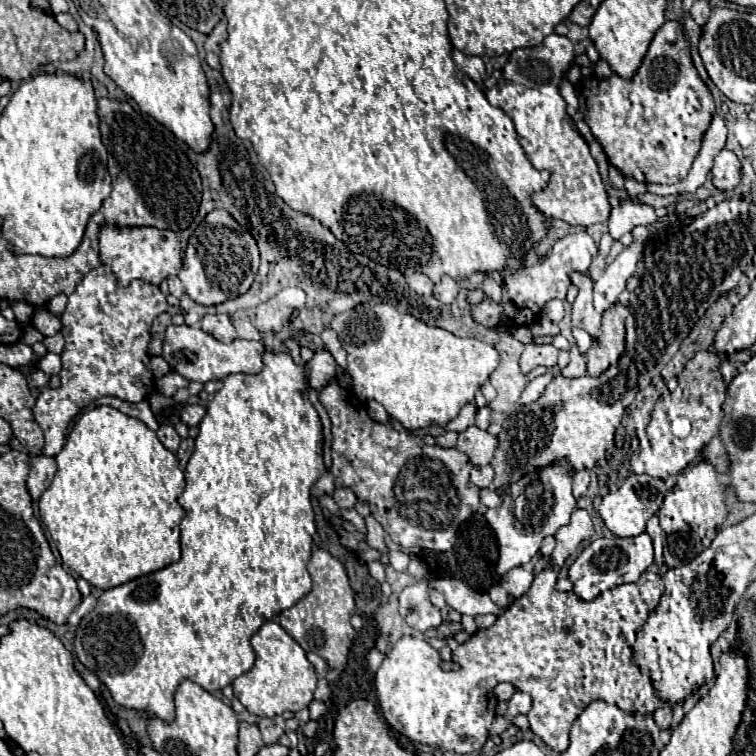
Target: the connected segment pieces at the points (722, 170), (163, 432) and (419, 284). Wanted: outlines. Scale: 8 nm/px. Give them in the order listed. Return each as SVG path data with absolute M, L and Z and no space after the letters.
M721 150L715 156L715 164L713 164L711 174L713 174L715 188L719 188L723 192L733 190L739 184L739 180L741 180L739 158L731 150Z
M165 424L165 426L161 426L161 428L157 430L157 438L161 440L161 444L163 444L167 450L177 452L181 438L179 438L179 434L175 432L175 428L173 428L173 426L167 426L167 424Z
M415 272L411 278L409 278L409 286L421 294L421 296L431 296L431 290L433 290L433 284L427 276L423 276L421 272Z

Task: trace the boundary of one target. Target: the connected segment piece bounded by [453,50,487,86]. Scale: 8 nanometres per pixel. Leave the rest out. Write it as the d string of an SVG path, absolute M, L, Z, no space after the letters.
M453 50L453 62L459 70L463 70L477 86L483 86L483 80L487 78L485 74L485 64L479 56L467 56L459 50Z

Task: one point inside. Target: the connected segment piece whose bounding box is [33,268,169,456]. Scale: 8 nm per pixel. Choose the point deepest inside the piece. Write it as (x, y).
(106, 327)

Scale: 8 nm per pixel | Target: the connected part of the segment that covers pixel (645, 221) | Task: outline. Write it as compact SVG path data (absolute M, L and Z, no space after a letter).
M621 202L619 208L613 208L610 213L608 230L614 240L630 233L635 226L649 226L657 220L655 208L649 204L633 204Z

